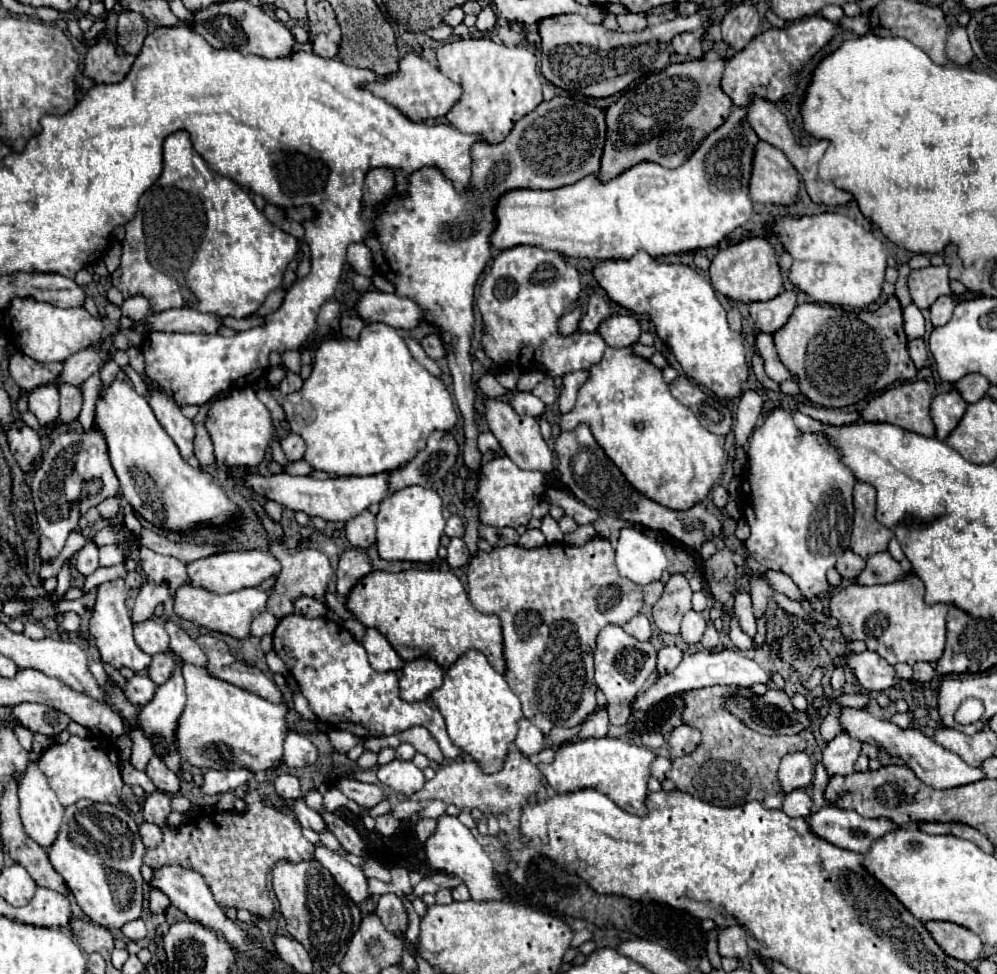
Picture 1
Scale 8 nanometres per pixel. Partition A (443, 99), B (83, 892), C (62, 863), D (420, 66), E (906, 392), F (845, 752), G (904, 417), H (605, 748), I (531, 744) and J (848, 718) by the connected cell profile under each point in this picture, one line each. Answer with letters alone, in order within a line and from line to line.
A D
B C
E G
F
H
I
J

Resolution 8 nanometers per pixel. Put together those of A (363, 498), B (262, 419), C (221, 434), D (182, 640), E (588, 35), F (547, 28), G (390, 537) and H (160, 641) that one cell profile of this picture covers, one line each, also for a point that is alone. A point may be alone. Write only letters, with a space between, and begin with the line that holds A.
A
B C
D
E F
G
H

